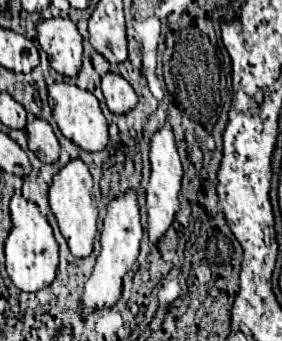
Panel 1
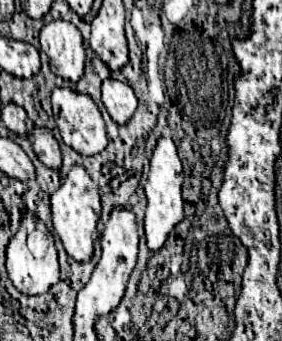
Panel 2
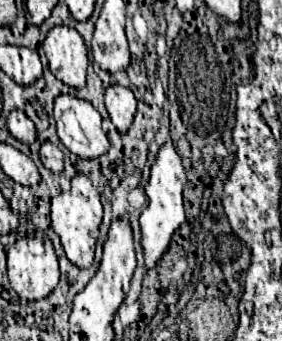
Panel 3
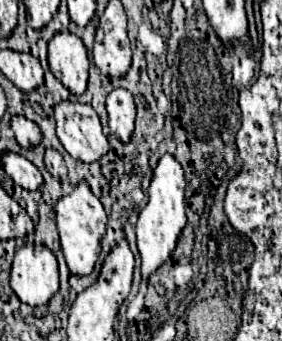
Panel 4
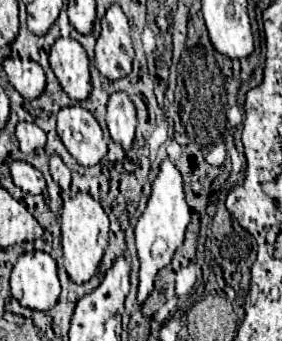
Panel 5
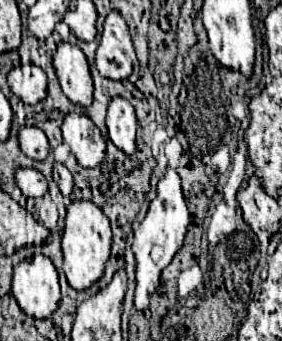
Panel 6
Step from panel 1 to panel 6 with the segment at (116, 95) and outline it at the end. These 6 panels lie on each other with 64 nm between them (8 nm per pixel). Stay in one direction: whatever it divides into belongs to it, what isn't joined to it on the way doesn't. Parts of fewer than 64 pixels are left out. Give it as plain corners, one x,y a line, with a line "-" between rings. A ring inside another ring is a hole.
114,98
108,106
108,116
106,116
106,126
108,126
108,136
114,142
118,150
124,154
136,152
136,114
134,108
128,100
124,98

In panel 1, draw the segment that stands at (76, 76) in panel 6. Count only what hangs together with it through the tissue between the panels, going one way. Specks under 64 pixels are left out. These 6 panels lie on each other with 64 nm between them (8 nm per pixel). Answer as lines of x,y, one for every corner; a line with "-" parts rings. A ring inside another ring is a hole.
50,18
38,26
38,42
48,54
50,66
74,78
82,66
82,36
72,20

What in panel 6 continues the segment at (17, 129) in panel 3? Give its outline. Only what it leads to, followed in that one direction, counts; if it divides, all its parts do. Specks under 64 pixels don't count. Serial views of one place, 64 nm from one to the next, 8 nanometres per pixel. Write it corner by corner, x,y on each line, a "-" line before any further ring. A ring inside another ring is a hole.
36,126
20,128
20,148
32,160
44,160
50,152
50,144
46,134

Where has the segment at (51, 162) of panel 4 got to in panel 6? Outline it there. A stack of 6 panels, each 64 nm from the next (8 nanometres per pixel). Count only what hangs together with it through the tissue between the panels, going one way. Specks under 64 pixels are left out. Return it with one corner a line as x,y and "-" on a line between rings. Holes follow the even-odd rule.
54,164
54,180
56,180
56,184
64,196
72,194
72,188
74,188
72,174
64,164

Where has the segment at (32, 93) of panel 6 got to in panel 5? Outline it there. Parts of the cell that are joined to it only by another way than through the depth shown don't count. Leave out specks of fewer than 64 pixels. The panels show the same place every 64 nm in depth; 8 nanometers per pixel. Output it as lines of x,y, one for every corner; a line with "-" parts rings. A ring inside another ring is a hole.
6,58
4,60
4,72
8,76
8,82
24,96
24,98
36,98
44,92
46,76
40,64
34,60
22,60
22,58

